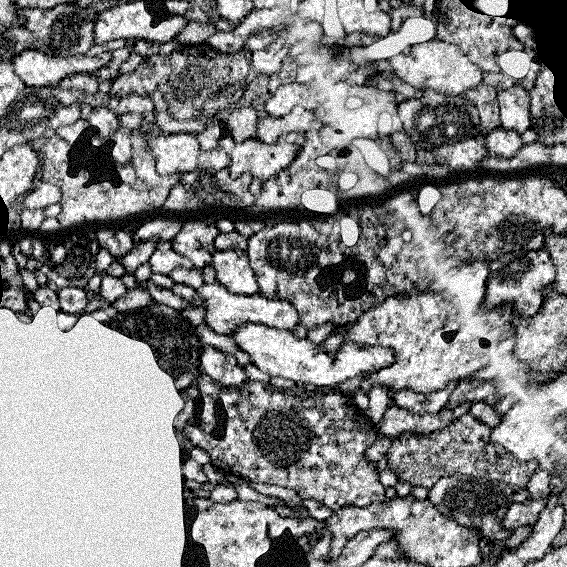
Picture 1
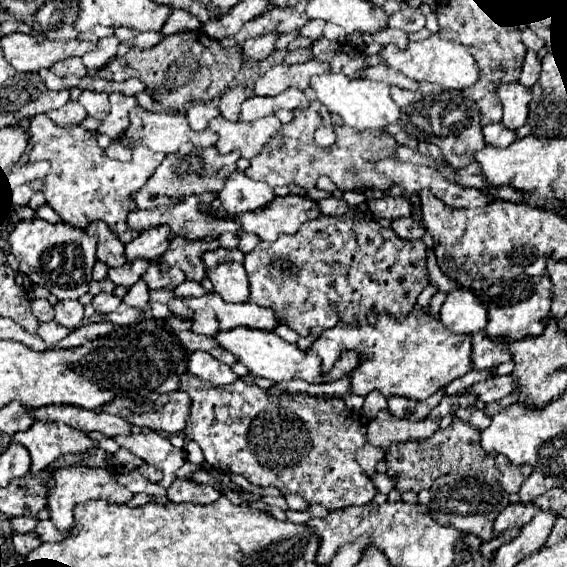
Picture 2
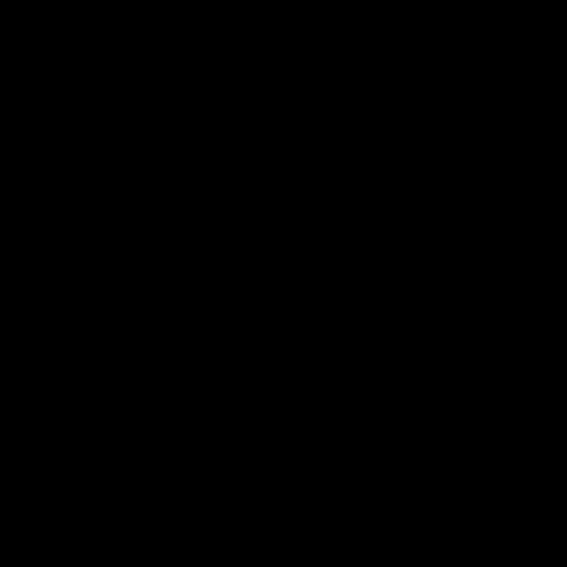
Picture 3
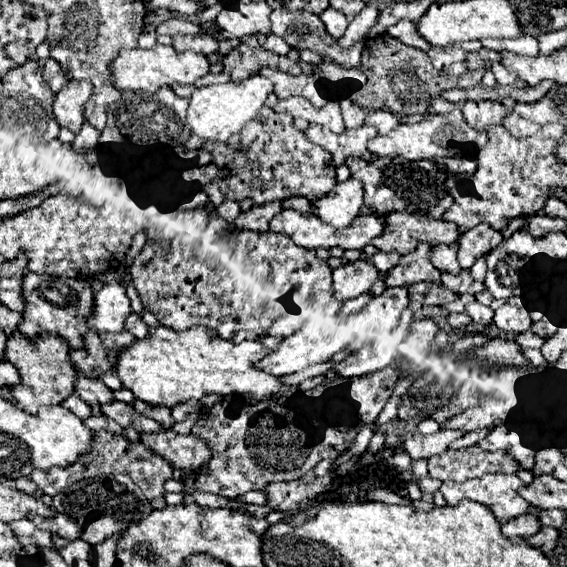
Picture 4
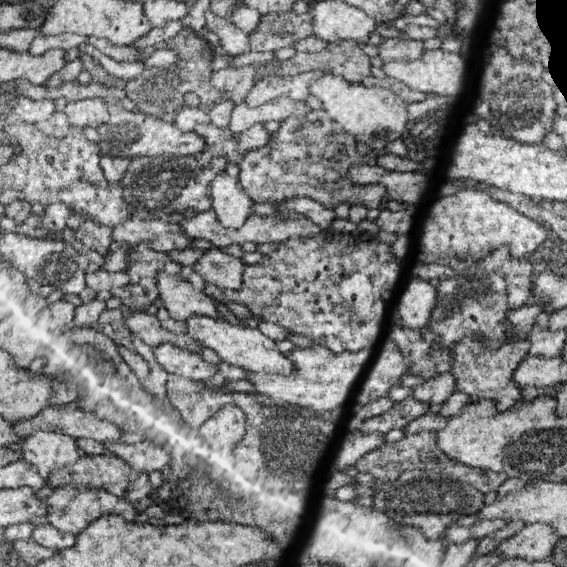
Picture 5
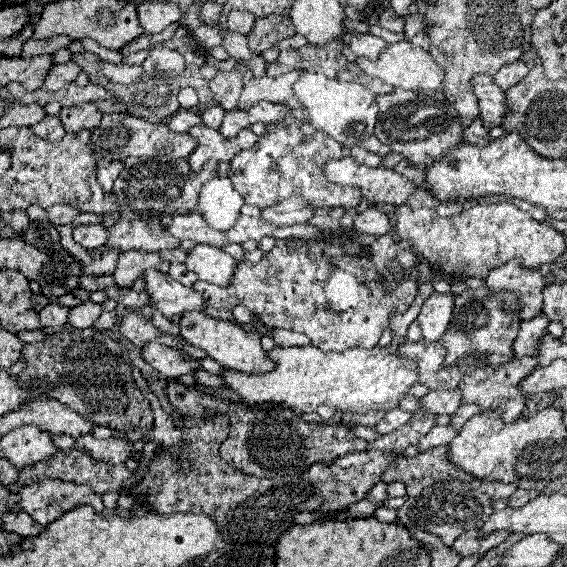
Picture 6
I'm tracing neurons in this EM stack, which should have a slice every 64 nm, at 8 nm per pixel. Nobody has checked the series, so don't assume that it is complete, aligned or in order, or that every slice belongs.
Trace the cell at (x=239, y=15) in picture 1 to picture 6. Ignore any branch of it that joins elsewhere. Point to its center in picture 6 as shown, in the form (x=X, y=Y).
(x=211, y=12)

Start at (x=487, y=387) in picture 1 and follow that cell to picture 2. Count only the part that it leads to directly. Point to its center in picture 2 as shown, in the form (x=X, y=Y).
(x=448, y=404)

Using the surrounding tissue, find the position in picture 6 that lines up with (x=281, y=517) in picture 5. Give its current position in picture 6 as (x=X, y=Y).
(x=246, y=508)

